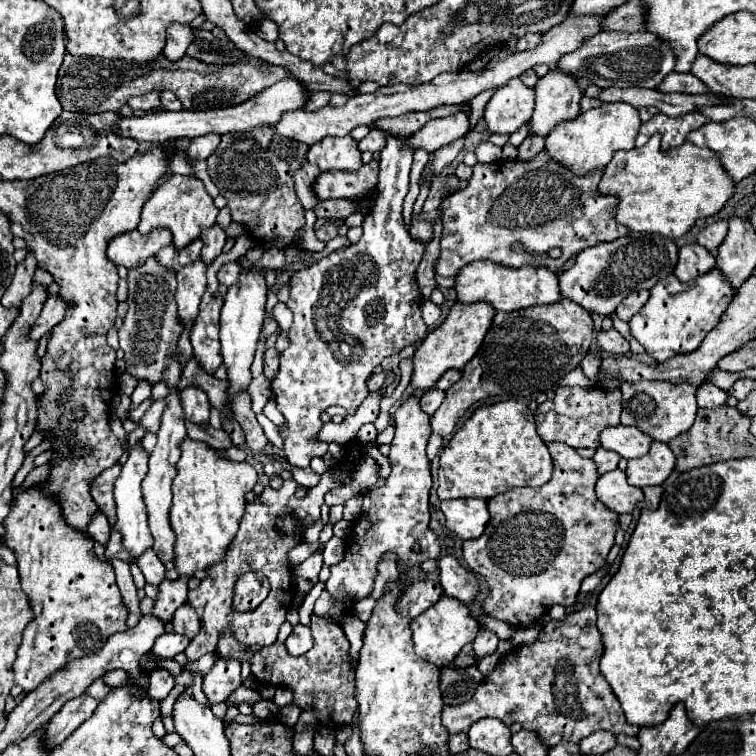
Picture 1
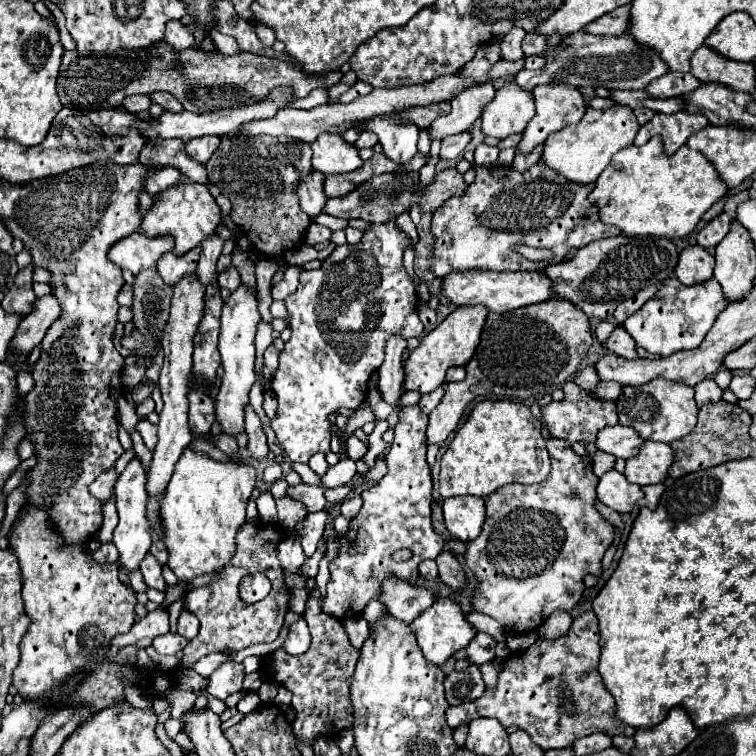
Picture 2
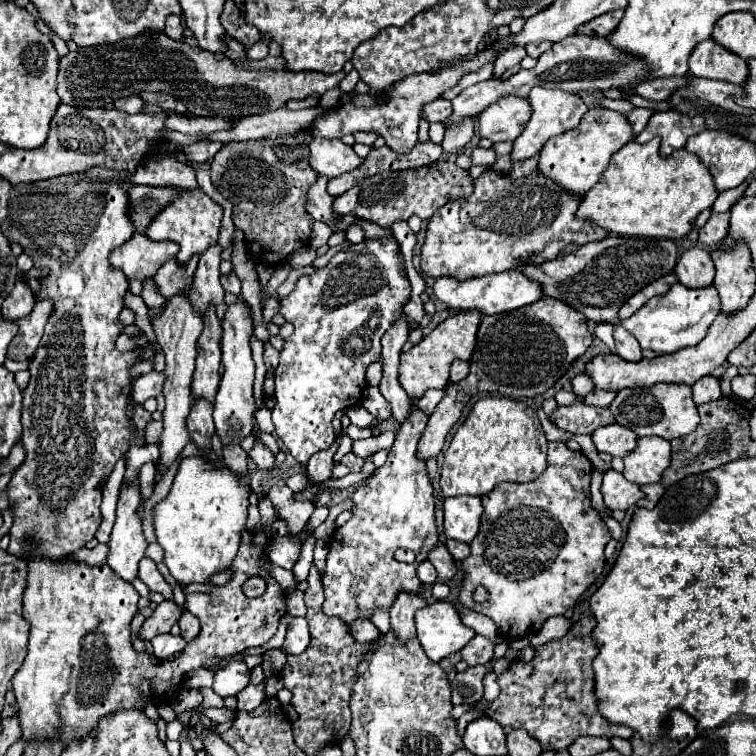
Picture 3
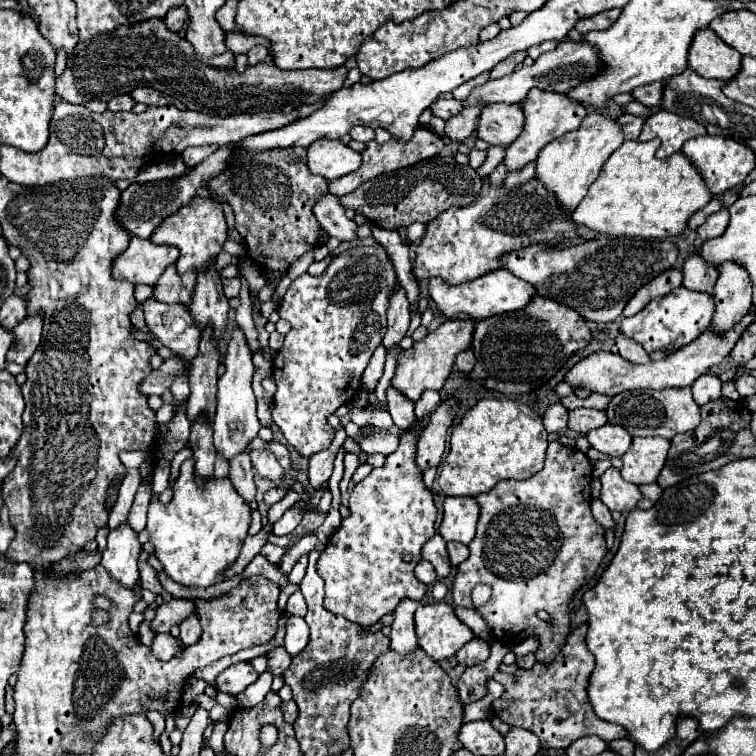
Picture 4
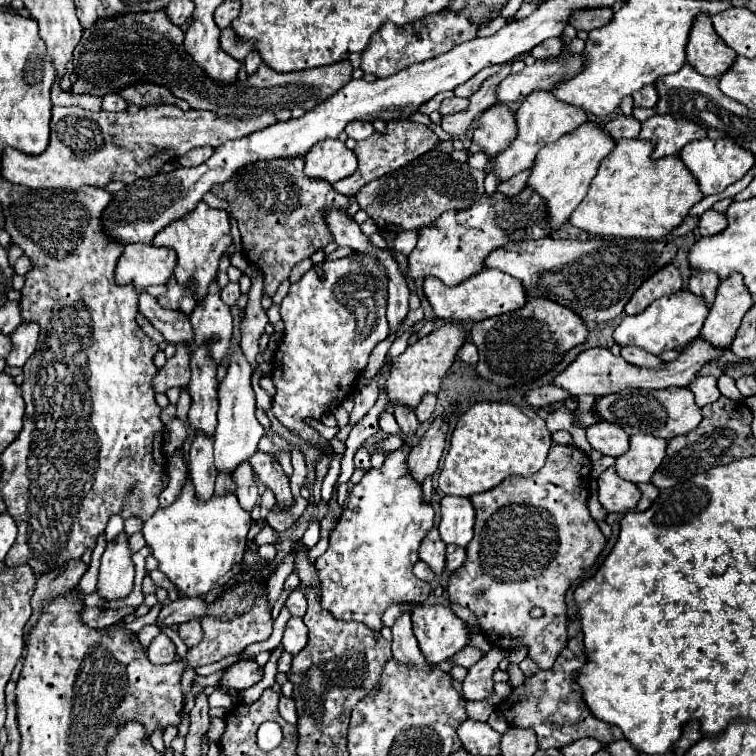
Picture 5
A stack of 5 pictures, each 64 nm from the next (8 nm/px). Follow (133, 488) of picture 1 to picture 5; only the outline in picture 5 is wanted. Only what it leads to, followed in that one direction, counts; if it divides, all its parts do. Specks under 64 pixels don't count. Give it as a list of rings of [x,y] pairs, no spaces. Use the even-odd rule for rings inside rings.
[[[122,532],[116,540],[108,542],[102,554],[98,576],[98,596],[106,602],[124,600],[134,588],[134,564],[128,550],[128,536]]]

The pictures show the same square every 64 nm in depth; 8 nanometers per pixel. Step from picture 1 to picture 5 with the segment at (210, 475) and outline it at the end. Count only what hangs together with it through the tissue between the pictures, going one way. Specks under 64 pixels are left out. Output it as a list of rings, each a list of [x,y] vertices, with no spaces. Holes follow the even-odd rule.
[[[188,480],[178,500],[168,508],[158,508],[156,514],[144,522],[140,532],[160,564],[158,570],[168,576],[178,590],[178,596],[200,598],[216,588],[226,586],[234,576],[240,574],[250,524],[250,514],[240,508],[234,494],[224,498],[212,496],[210,502],[198,502]]]

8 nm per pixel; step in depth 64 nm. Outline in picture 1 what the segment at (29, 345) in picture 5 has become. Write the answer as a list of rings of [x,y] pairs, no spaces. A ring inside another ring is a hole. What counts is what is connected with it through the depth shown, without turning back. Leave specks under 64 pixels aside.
[[[48,296],[36,324],[30,326],[28,338],[30,340],[40,340],[44,334],[48,334],[64,318],[64,312],[66,312],[64,300],[60,300],[60,296]]]

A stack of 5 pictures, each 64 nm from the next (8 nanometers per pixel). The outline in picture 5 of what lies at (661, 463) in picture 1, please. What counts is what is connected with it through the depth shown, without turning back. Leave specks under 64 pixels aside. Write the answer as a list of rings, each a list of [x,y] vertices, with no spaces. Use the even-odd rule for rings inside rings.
[[[646,434],[630,436],[630,448],[616,458],[616,472],[620,478],[640,484],[650,482],[652,474],[660,466],[666,454],[666,440],[652,438]]]

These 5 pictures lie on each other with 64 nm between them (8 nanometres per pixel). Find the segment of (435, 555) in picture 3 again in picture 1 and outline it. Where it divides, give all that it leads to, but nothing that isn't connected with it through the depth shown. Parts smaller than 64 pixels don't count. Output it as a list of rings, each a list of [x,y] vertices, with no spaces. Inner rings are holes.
[[[450,554],[438,560],[438,570],[440,570],[440,584],[446,596],[458,598],[460,602],[472,602],[472,598],[478,592],[478,582],[472,572],[462,568],[460,562]]]

